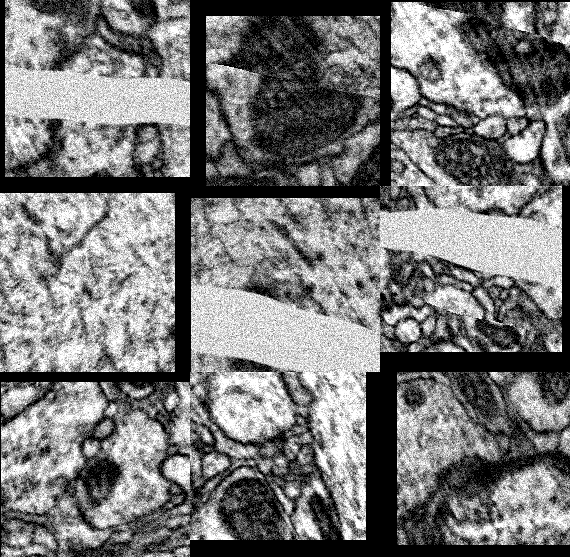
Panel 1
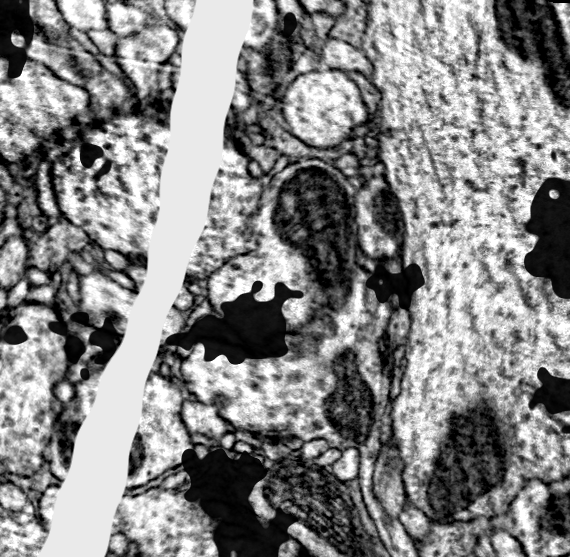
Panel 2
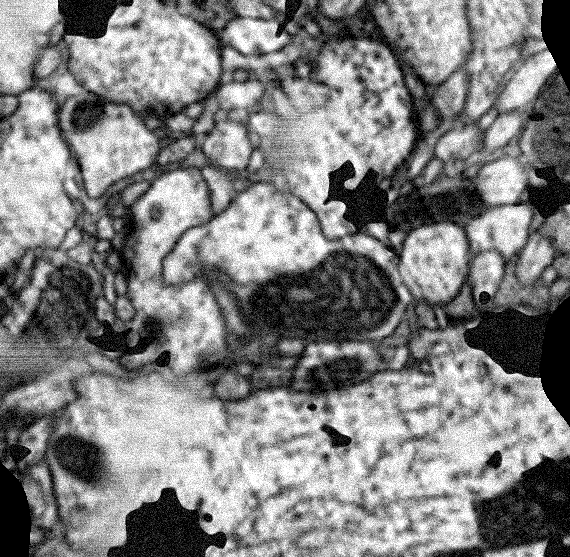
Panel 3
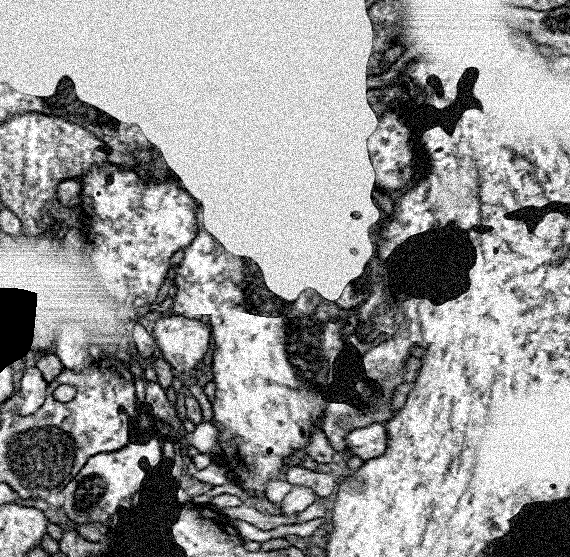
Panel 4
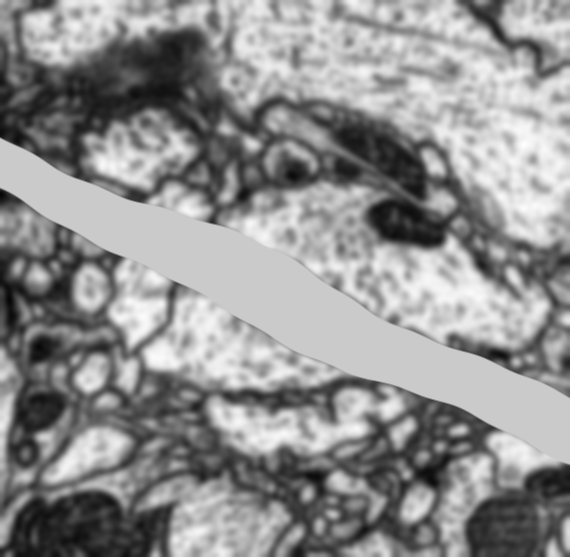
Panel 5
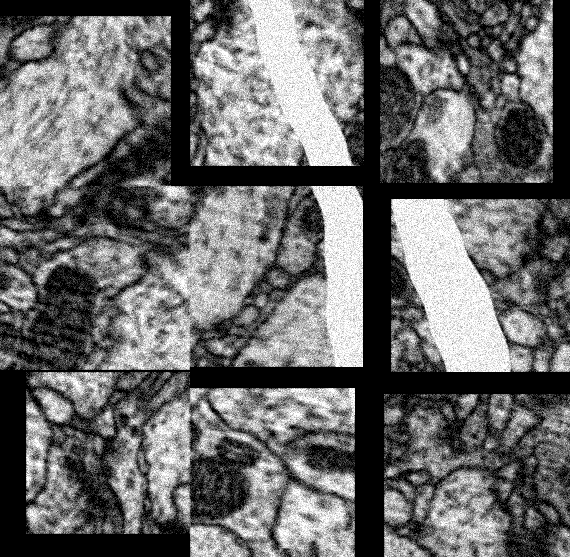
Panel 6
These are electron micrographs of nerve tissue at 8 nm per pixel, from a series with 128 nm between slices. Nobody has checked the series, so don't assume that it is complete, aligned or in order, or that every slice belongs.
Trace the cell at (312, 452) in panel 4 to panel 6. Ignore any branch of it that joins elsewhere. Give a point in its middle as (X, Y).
(281, 280)

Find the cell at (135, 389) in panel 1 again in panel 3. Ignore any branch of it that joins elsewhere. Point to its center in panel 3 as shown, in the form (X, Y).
(228, 147)

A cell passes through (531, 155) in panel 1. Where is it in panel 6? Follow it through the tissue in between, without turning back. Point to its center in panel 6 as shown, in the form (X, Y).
(38, 43)

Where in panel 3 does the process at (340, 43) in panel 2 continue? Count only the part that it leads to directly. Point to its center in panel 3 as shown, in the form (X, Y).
(485, 274)

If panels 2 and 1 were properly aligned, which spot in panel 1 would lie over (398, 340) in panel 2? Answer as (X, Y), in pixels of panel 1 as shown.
(153, 162)

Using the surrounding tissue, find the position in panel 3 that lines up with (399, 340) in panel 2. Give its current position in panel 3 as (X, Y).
(224, 380)

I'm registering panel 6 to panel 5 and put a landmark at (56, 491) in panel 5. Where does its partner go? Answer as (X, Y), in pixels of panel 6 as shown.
(267, 476)

